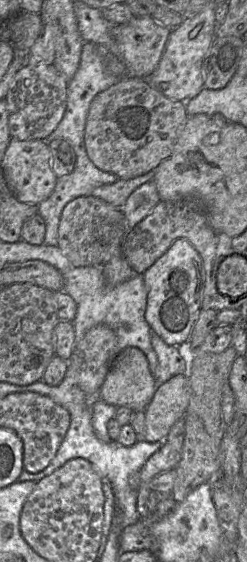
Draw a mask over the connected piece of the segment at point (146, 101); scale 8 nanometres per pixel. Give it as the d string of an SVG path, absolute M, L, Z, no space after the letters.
M125 75L91 102L85 128L85 147L94 165L120 179L132 179L155 170L172 153L188 114L185 102L172 100L153 88L147 78Z

